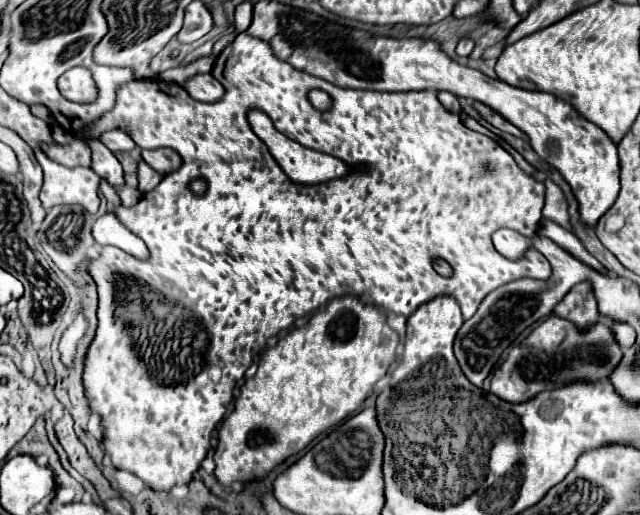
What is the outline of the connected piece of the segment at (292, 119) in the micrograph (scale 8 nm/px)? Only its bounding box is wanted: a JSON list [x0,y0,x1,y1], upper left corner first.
[80,32,552,492]

